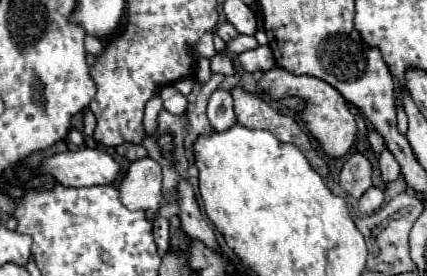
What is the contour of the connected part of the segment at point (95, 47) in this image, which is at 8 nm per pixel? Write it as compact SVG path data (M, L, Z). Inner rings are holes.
M86 35L84 39L84 46L86 52L90 53L92 57L100 57L100 55L102 55L102 51L104 51L104 47L102 47L102 41L89 35Z

